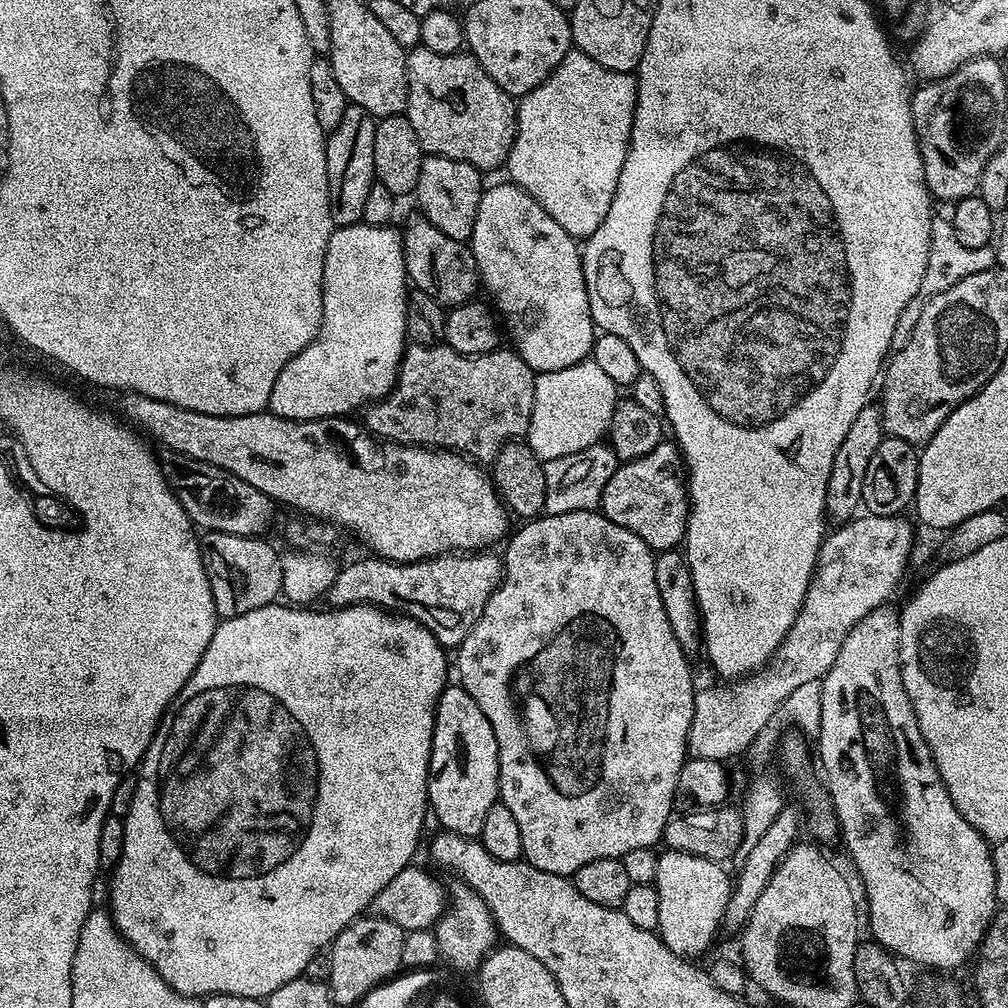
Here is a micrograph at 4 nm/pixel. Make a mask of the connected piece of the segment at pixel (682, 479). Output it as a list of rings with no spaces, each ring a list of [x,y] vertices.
[[[661,442],[650,450],[650,454],[642,454],[642,458],[623,461],[617,467],[616,473],[606,482],[604,493],[600,499],[599,511],[604,513],[610,522],[618,522],[618,526],[626,526],[646,546],[650,546],[653,553],[659,554],[675,549],[683,541],[688,529],[688,485],[686,483],[686,469],[680,455],[679,448],[672,442]]]

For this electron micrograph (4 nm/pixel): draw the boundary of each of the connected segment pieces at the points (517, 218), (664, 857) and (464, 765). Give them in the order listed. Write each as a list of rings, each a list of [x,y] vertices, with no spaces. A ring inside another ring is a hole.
[[[511,182],[503,183],[493,188],[485,187],[480,193],[470,241],[479,283],[483,291],[485,288],[492,295],[491,303],[507,335],[508,332],[512,335],[511,347],[532,367],[533,372],[539,374],[550,370],[566,370],[566,366],[589,359],[592,341],[598,335],[586,294],[580,261],[581,245],[577,237],[566,234],[566,230],[562,230],[562,226],[558,226],[558,222],[554,222],[554,218],[550,218],[550,214],[546,214],[546,210],[542,210],[542,206],[538,206],[530,194],[526,194],[526,190]]]
[[[673,848],[659,853],[658,878],[654,885],[658,894],[658,935],[674,954],[700,958],[696,956],[702,955],[711,946],[716,931],[721,931],[733,881],[720,868],[723,867],[717,861]]]
[[[445,687],[436,707],[428,767],[428,806],[431,815],[436,815],[443,831],[476,838],[486,822],[490,806],[498,802],[499,795],[498,738],[494,738],[494,730],[490,722],[486,722],[486,714],[478,710],[478,702],[470,698],[466,689]]]

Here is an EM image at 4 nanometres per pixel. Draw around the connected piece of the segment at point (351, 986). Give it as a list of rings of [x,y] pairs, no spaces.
[[[375,914],[353,920],[336,935],[330,945],[330,976],[326,983],[338,1006],[356,1006],[373,988],[395,977],[402,968],[402,942],[405,931],[394,922]]]

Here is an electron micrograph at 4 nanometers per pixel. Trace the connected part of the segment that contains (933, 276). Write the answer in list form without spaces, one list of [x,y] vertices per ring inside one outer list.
[[[933,219],[930,226],[930,254],[926,258],[926,274],[922,274],[922,286],[920,295],[910,298],[910,306],[898,314],[898,326],[894,326],[894,338],[892,339],[891,351],[897,352],[910,342],[910,334],[914,334],[914,326],[918,326],[918,314],[922,314],[925,298],[934,294],[942,294],[942,290],[950,290],[954,282],[962,282],[962,278],[970,278],[970,274],[978,274],[982,270],[990,270],[997,267],[995,247],[992,244],[971,248],[962,246],[958,234],[954,234],[954,226],[951,219]]]

